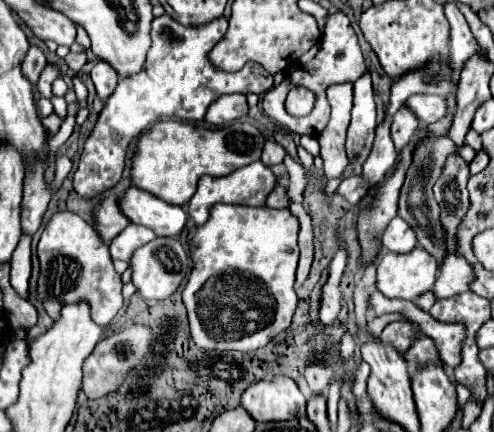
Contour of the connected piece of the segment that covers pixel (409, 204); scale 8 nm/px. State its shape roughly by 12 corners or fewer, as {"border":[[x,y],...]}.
{"border":[[448,136],[416,150],[402,186],[400,218],[438,264],[446,228],[432,186],[452,150]]}

